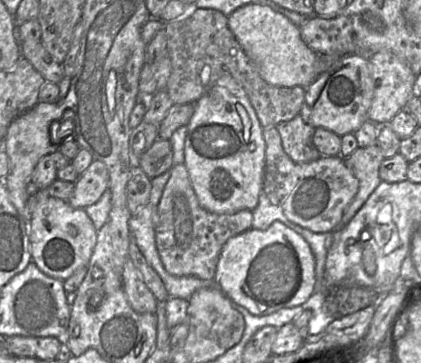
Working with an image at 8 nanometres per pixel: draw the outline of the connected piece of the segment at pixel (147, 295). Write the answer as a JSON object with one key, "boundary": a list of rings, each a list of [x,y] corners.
{"boundary":[[[130,258],[124,264],[122,283],[128,303],[135,312],[156,313],[158,301]]]}

